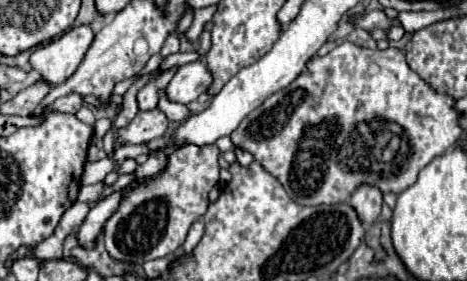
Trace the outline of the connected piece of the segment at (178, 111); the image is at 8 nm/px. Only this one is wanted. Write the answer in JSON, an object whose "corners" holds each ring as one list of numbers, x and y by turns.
{"corners":[[161,89,157,95,159,95,157,109,159,109,159,111,163,111,163,113,167,115,167,119,169,119,169,121,177,121,177,123,181,123,183,119,187,119,187,117,191,115,189,107,187,107,187,105,183,105,183,103,175,103,175,101,171,101,171,99,167,97,167,91,163,91,163,89]]}

